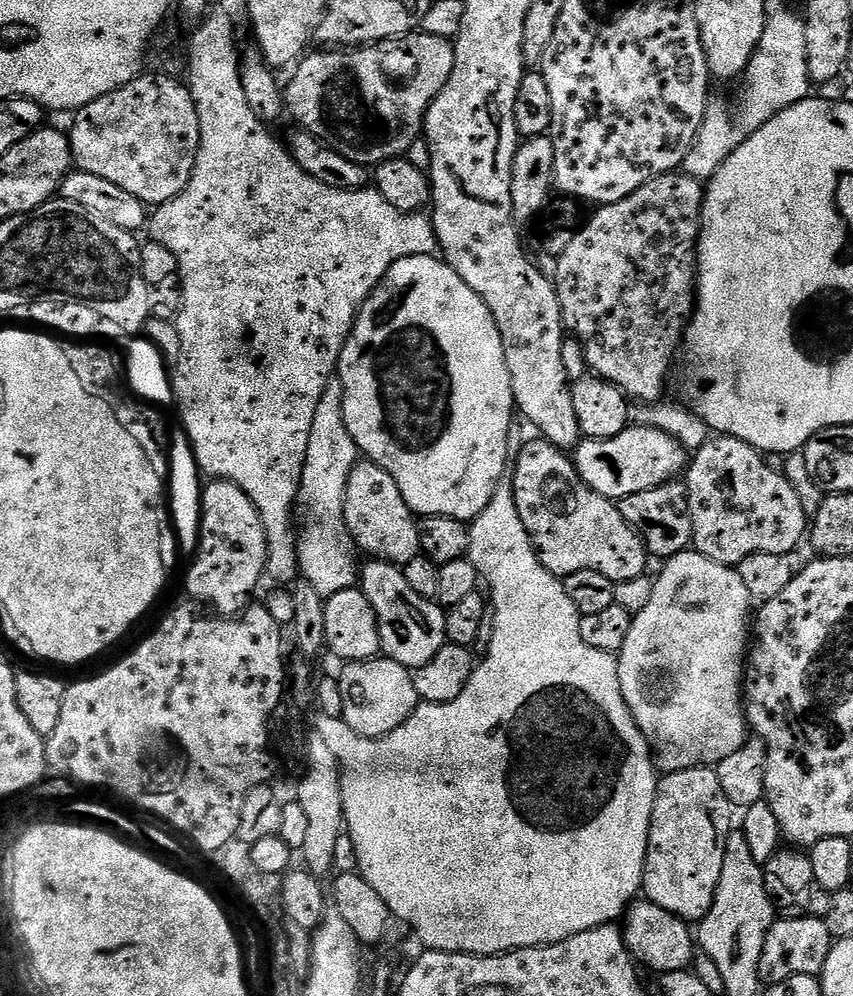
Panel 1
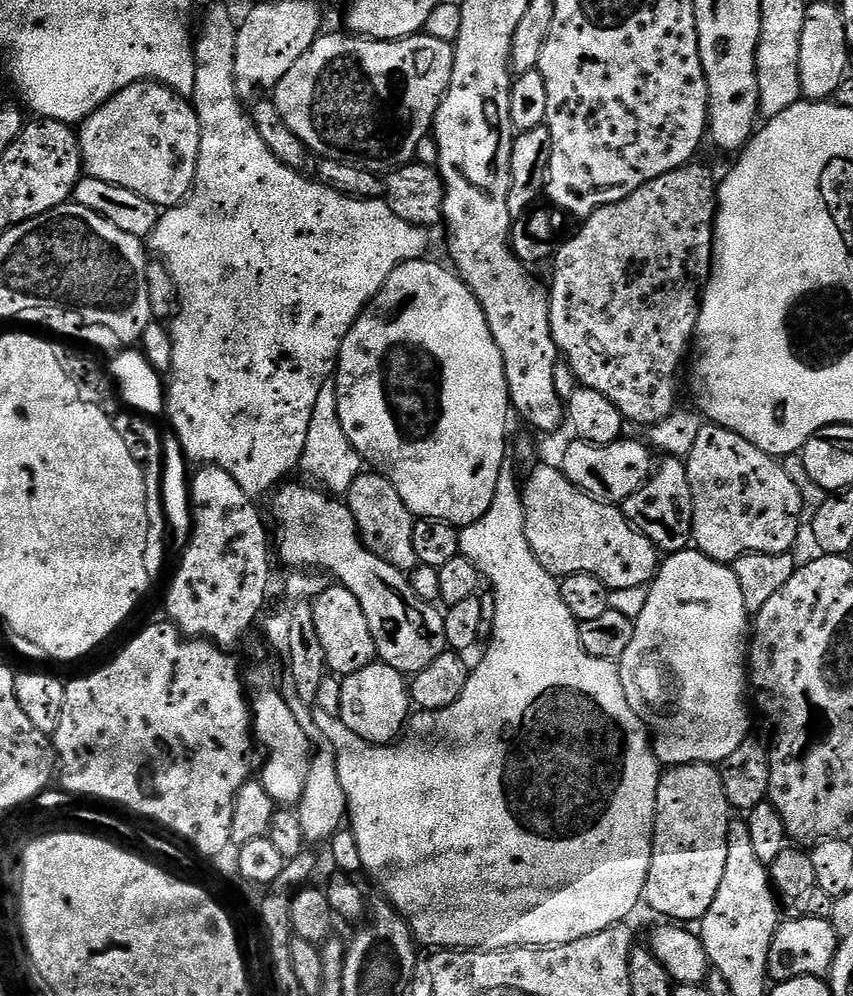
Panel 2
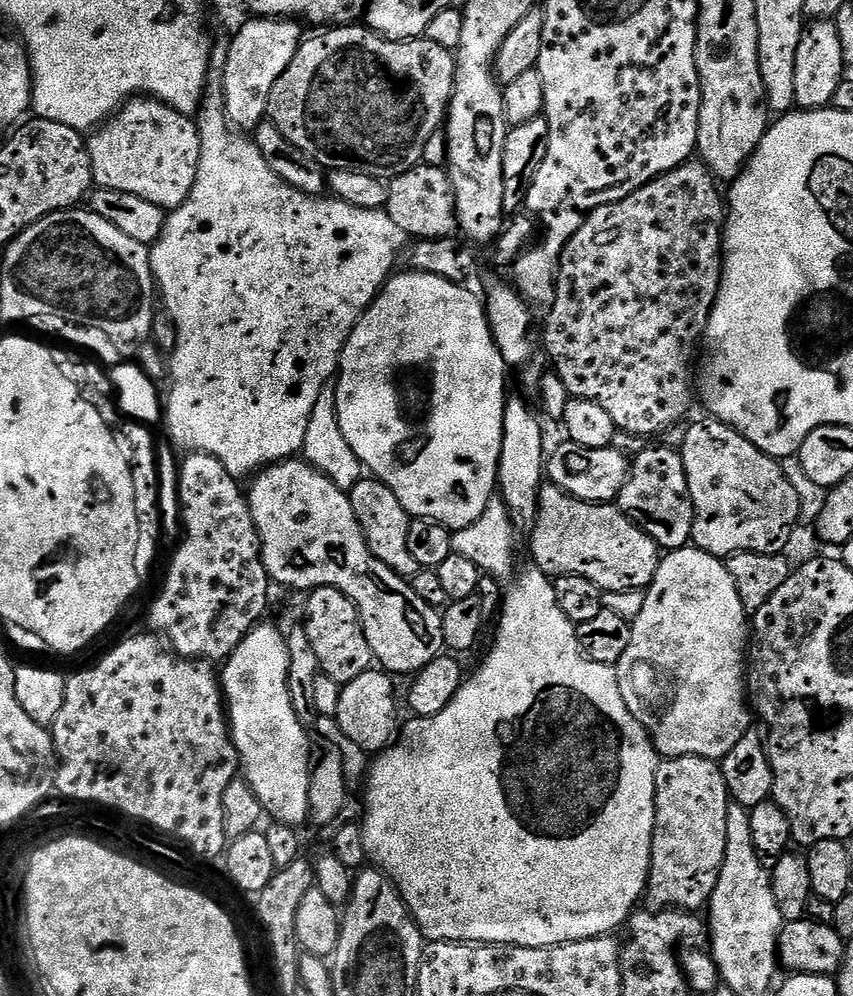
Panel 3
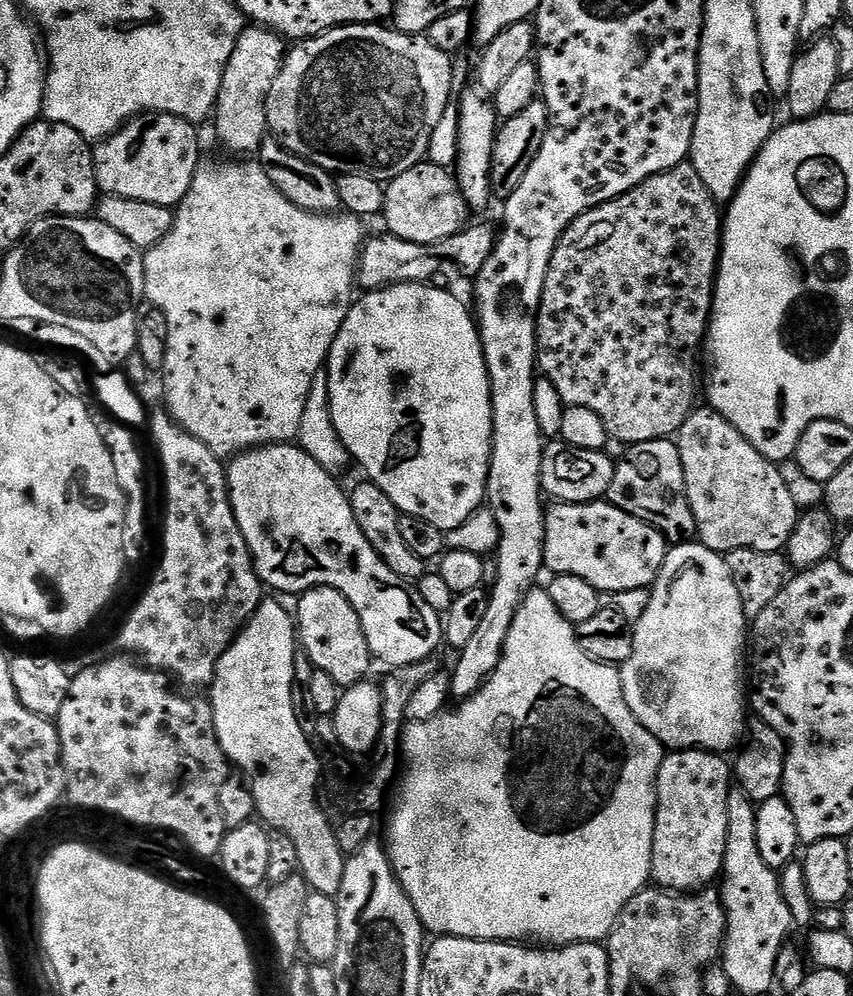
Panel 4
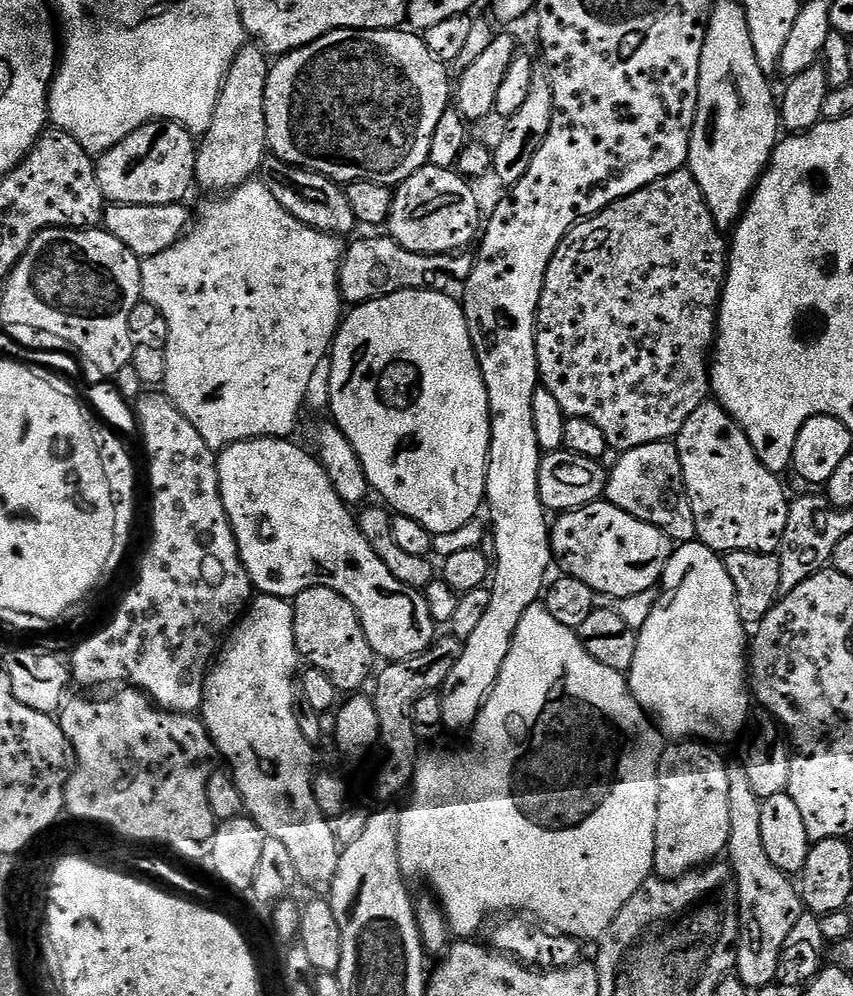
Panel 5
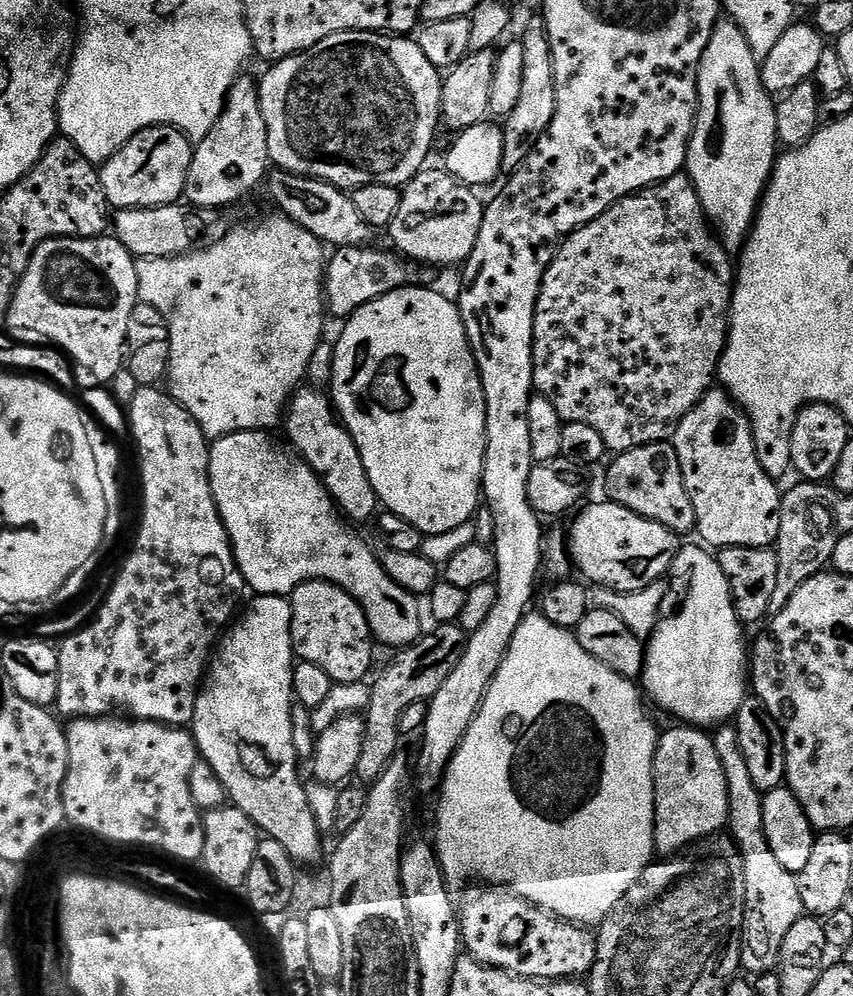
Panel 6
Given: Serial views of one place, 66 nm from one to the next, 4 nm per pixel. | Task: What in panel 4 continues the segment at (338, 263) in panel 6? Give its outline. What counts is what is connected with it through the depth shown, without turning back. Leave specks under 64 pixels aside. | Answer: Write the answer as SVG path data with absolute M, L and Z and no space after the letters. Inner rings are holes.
M469 226L442 242L419 244L406 242L391 234L369 239L358 269L358 284L364 290L388 288L391 284L430 284L445 288L461 298L473 295L474 281L488 261L494 247L494 232L488 228Z

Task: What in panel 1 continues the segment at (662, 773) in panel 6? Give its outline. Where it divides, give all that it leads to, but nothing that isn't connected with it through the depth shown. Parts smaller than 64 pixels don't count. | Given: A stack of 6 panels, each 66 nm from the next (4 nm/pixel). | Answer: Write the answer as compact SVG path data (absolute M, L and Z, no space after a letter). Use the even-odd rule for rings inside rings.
M715 767L667 773L656 786L642 885L646 899L682 921L703 920L722 878L726 838L734 830L732 815L734 809L722 794Z

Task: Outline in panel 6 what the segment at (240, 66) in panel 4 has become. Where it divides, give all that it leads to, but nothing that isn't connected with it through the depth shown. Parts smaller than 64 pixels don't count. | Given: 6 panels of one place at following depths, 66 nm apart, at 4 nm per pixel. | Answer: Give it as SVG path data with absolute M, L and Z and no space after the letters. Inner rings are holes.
M244 74L228 91L224 109L212 132L195 145L183 199L200 210L224 208L227 204L238 203L259 184L261 187L269 171L266 118L262 118L260 89L255 79Z

